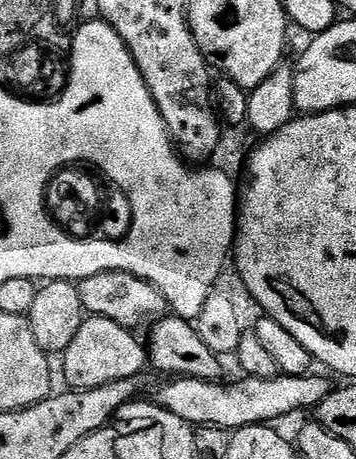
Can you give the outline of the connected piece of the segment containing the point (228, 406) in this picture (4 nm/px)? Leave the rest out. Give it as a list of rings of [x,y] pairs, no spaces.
[[[280,374],[272,376],[264,380],[263,378],[255,378],[254,376],[248,378],[241,378],[238,384],[225,384],[226,382],[218,382],[215,380],[200,380],[199,378],[191,378],[190,376],[178,376],[176,378],[170,379],[169,384],[165,384],[161,389],[158,390],[157,396],[155,396],[155,403],[161,408],[165,408],[171,414],[175,414],[175,418],[183,418],[183,422],[187,422],[194,429],[201,427],[213,427],[222,428],[224,430],[236,430],[239,428],[246,428],[252,424],[264,424],[268,425],[270,422],[277,422],[273,420],[281,420],[284,416],[289,416],[292,412],[301,412],[304,408],[309,408],[309,410],[316,409],[317,405],[322,404],[326,398],[328,398],[331,391],[331,384],[328,384],[323,377],[317,376],[318,374],[310,374],[308,376],[282,376]]]

